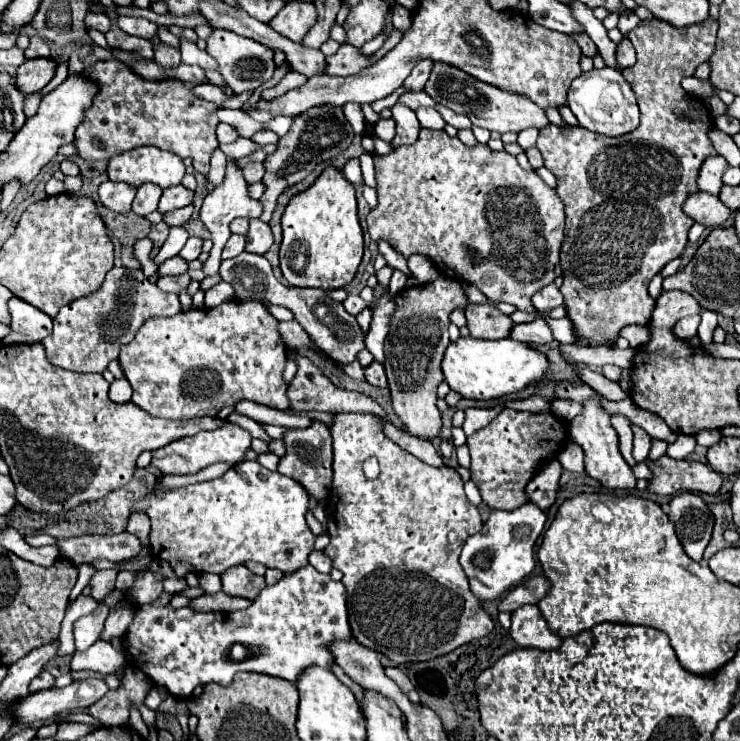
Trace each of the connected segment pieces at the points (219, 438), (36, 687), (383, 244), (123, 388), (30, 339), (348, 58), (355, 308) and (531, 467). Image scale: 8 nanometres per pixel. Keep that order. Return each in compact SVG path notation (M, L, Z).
M223 425L215 431L201 431L193 437L183 437L177 439L173 443L169 443L167 447L161 447L157 451L153 451L153 467L157 467L161 473L169 473L169 475L189 475L189 473L199 473L201 469L213 465L213 463L229 463L231 467L237 467L239 463L245 461L245 453L249 451L249 443L251 443L251 435L239 427L239 425Z
M43 671L43 673L39 673L33 681L31 681L31 685L29 685L29 691L41 691L41 689L51 689L55 685L55 677L49 673L49 671Z
M381 240L378 243L378 251L379 254L381 254L385 258L387 265L403 272L408 277L411 276L411 273L407 266L407 259L405 259L400 253L395 251L389 245L389 243L387 243L387 241Z
M115 379L109 389L109 397L115 403L127 403L131 399L131 385L125 379Z
M11 297L9 299L9 313L11 313L11 333L3 339L5 345L11 343L39 343L47 335L51 335L53 319L47 317L41 309L35 309L31 303Z
M345 43L339 51L327 57L327 75L355 75L371 63L371 55L365 55L361 49Z
M349 295L349 297L343 301L343 307L345 307L351 315L357 315L361 309L367 307L367 303L365 303L359 295Z
M503 409L489 425L475 431L467 437L467 447L471 451L471 479L479 487L483 501L491 509L517 509L521 507L525 497L525 485L535 475L535 469L541 461L547 461L551 453L561 451L567 443L565 423L551 415L529 415L525 423L525 411Z

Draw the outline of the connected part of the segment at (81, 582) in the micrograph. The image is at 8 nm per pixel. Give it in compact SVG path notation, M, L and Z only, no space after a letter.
M83 563L83 565L79 565L77 567L79 569L79 579L77 579L77 583L75 583L75 587L73 587L73 591L71 591L71 601L89 585L89 581L91 581L91 577L97 573L97 569L91 565L91 563Z

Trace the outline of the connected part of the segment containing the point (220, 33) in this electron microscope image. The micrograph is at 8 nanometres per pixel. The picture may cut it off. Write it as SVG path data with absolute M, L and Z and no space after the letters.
M213 29L213 33L207 39L207 53L217 59L219 73L223 75L223 79L235 93L257 89L261 83L269 81L275 71L275 61L273 61L275 51L273 49L267 49L265 45L259 45L257 41L251 41L249 37L237 35L233 31Z

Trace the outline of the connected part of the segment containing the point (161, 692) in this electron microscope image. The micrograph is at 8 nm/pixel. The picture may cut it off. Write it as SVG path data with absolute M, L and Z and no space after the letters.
M153 687L151 691L149 691L149 695L147 695L147 703L149 703L149 709L157 709L163 701L165 701L165 697L169 697L169 693L167 693L167 689L161 689L161 687Z

